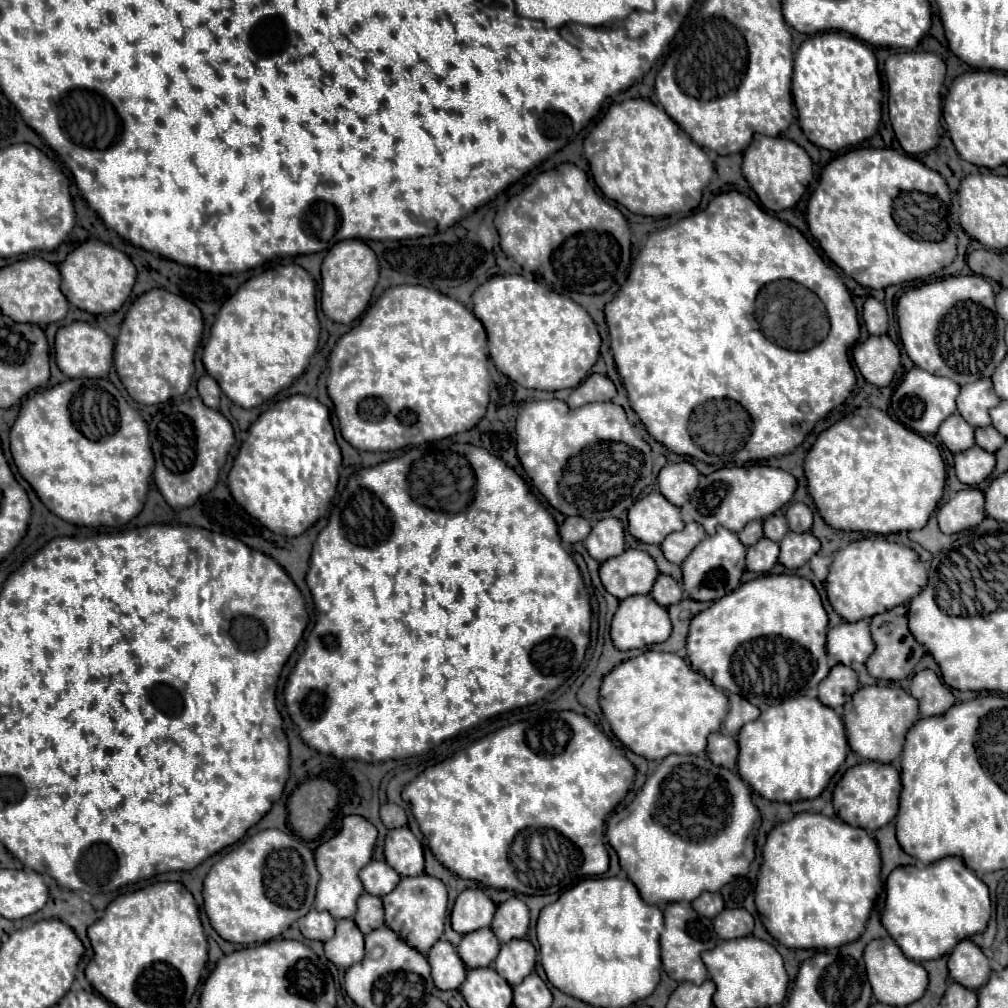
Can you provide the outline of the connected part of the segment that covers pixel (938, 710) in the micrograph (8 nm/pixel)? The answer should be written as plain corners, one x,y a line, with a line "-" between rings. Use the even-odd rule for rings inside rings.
918,671
912,677
912,685
910,685
910,693
912,697
918,699
920,703
920,713
922,717
930,717
930,715
942,715
946,709
950,709
954,705
954,695
952,691
940,681
940,677
930,671

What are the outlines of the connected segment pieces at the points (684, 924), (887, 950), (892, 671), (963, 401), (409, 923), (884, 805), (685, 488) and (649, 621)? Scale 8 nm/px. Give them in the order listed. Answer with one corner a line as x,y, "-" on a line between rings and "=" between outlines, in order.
670,903
664,909
664,921
666,925
660,935
664,971
676,981
690,981
690,983
700,985
702,981
708,979
708,971
704,963
700,961
700,953
714,949
718,943
712,921
706,917
700,917
688,903
=
892,937
870,941
864,949
864,963
866,963
868,981
872,985
872,993
884,1005
912,1003
920,999
928,987
926,969
920,963
904,957
904,953
900,953
900,947
892,941
=
898,605
896,609
890,609
886,613
880,613
880,615
872,617
870,629
872,629
872,639
876,643
876,651
866,661
868,673
876,679
888,679
888,681
898,681
898,679
908,677
914,671
916,663
926,653
926,649
924,649
924,645
920,645
912,637
910,629
908,629
908,611
906,611
906,607
=
988,377
964,385
956,397
960,415
972,427
986,427
990,423
988,411
992,407
996,407
998,403
1000,403
1000,399
996,397
996,393
992,389
992,381
=
426,873
416,877
404,877
400,885
388,893
388,897
382,897
384,911
386,911
386,925
400,933
412,947
426,953
442,935
444,935
444,921
446,921
446,885
430,877
=
864,761
850,767
834,789
834,811
836,817
848,825
862,827
866,831
876,831
892,821
898,811
900,795
900,773
890,763
=
690,461
668,463
658,473
658,487
670,503
682,507
696,491
698,477
700,473
=
632,595
620,601
612,619
612,641
620,651
662,643
670,637
672,623
668,611
648,595

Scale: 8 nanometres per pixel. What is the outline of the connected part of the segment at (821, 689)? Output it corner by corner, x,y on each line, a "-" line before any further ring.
834,665
828,673
828,677
818,685
818,699
826,707
842,707
852,693
858,689
858,675
848,665

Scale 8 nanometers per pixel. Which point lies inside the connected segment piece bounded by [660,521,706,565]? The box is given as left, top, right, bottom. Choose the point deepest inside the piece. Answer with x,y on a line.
678,545

